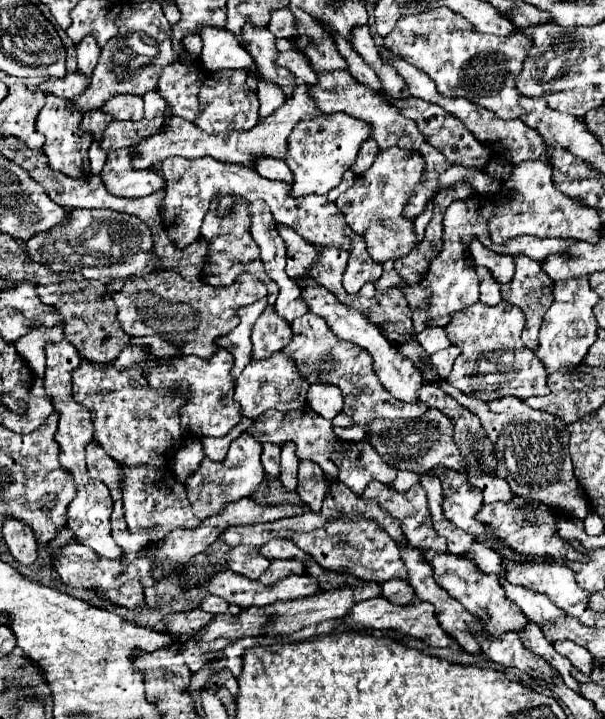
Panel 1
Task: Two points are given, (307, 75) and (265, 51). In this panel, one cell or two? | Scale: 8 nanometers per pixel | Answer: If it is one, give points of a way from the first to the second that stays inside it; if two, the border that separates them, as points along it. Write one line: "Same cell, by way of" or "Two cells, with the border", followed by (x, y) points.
Two cells, with the border (280, 53), (277, 57), (276, 64), (280, 65), (282, 68), (287, 68), (292, 73), (292, 76), (296, 77), (296, 80), (298, 80), (299, 83)

